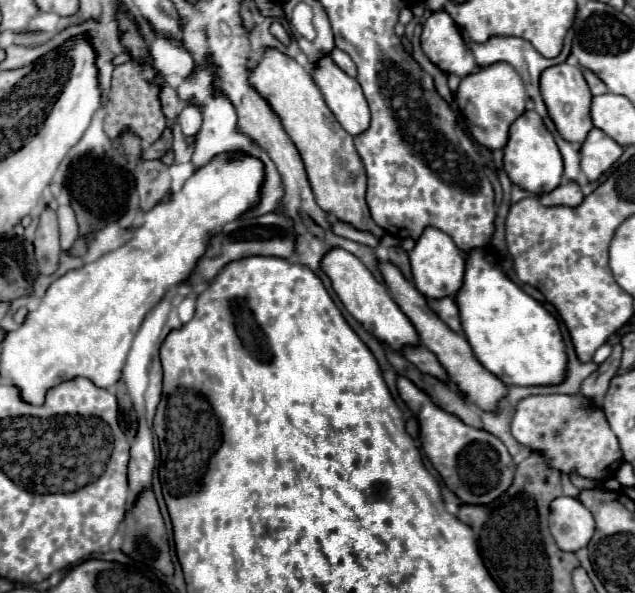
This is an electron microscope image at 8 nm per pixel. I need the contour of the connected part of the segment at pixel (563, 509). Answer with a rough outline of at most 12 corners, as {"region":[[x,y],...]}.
{"region":[[577,498],[551,502],[549,530],[561,550],[577,552],[595,532]]}

